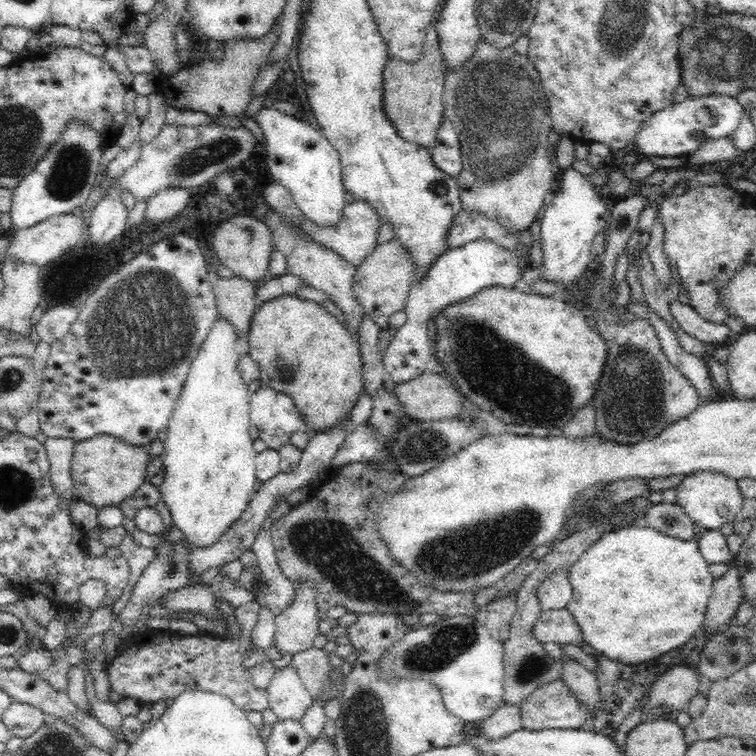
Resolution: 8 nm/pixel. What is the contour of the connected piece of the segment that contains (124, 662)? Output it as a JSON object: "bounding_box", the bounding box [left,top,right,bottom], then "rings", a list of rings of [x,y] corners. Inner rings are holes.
{"bounding_box":[107,600,269,712],"rings":[[[254,600],[240,607],[237,611],[240,632],[235,637],[223,632],[212,638],[202,632],[185,635],[172,630],[131,635],[119,644],[115,660],[107,664],[109,682],[120,697],[136,698],[144,705],[174,698],[181,690],[198,689],[222,694],[246,712],[264,711],[269,708],[267,692],[252,686],[249,672],[242,665],[260,612]]]}

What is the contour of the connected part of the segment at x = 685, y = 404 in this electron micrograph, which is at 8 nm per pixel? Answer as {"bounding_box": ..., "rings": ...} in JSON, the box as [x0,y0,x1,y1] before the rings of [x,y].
{"bounding_box":[593,317,703,444],"rings":[[[597,317],[597,320],[599,320],[600,337],[606,342],[606,362],[602,366],[598,388],[593,396],[598,435],[626,444],[652,439],[672,422],[691,415],[702,404],[703,400],[696,386],[664,355],[661,341],[650,323],[632,317],[627,317],[625,326],[609,325],[603,317]]]}

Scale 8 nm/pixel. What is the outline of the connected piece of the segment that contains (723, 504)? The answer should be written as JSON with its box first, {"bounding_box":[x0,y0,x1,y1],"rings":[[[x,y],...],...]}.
{"bounding_box":[675,470,744,529],"rings":[[[700,470],[684,478],[675,488],[676,503],[685,510],[685,513],[704,529],[720,529],[724,524],[730,524],[740,518],[744,495],[738,487],[738,481],[722,472]]]}

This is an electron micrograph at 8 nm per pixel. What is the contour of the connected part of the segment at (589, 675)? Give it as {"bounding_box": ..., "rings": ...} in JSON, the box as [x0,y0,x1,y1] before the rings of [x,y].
{"bounding_box":[560,656,600,716],"rings":[[[562,656],[560,659],[562,680],[568,684],[568,688],[576,693],[576,697],[588,709],[592,709],[592,716],[594,716],[597,712],[600,698],[597,676],[594,671],[590,671],[574,658]]]}

